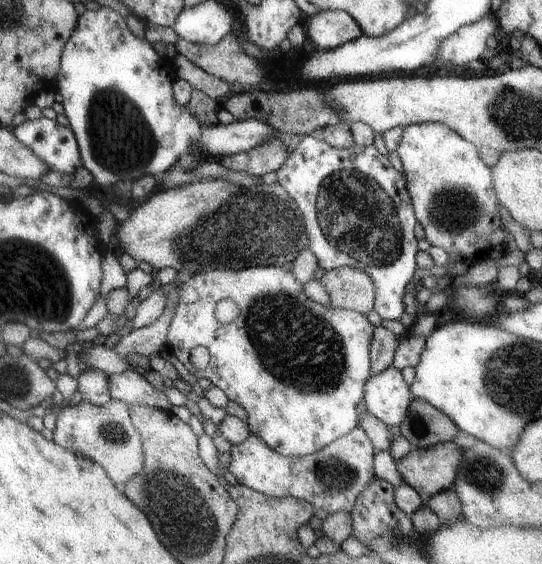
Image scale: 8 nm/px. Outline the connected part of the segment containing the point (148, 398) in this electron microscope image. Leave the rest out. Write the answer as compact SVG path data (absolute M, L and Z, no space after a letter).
M131 369L121 373L109 373L106 376L106 382L110 399L165 411L168 411L171 406L163 393L155 391L143 375L136 374Z

